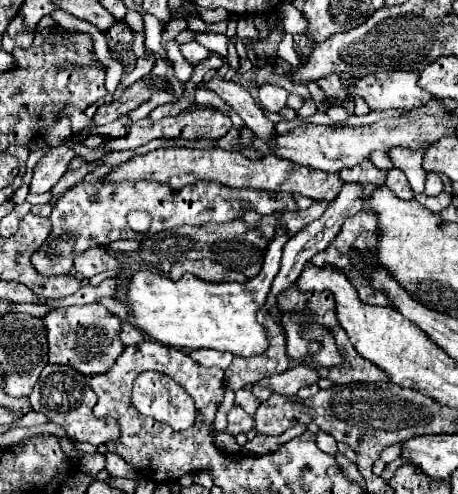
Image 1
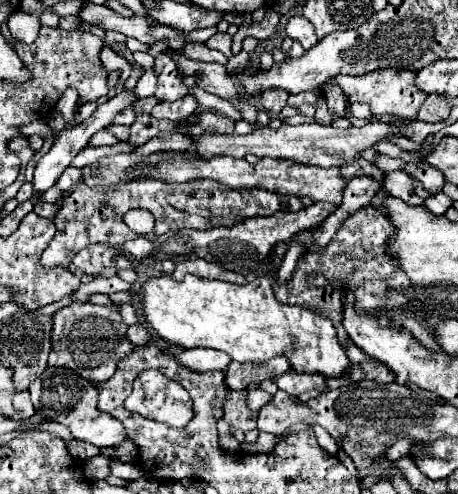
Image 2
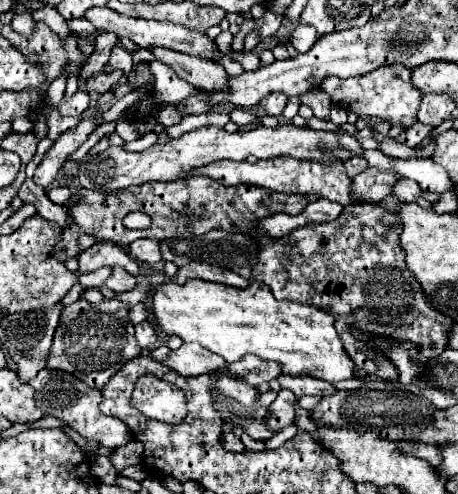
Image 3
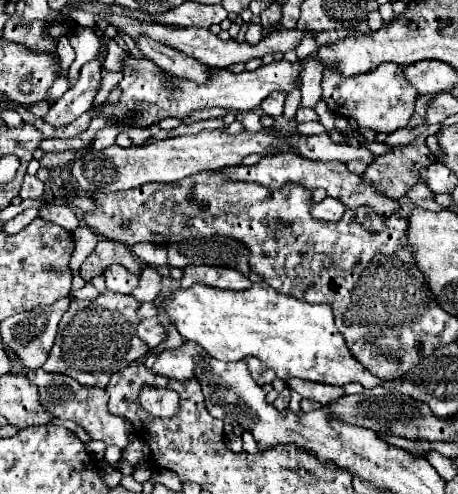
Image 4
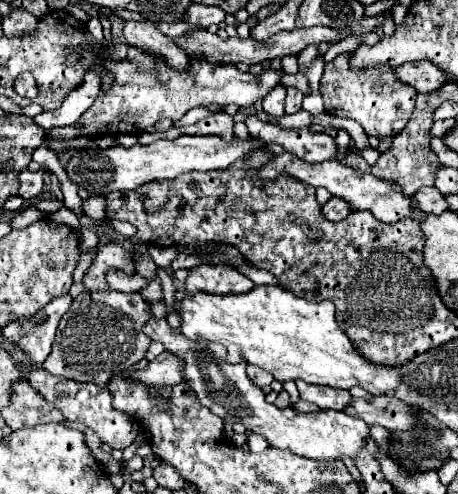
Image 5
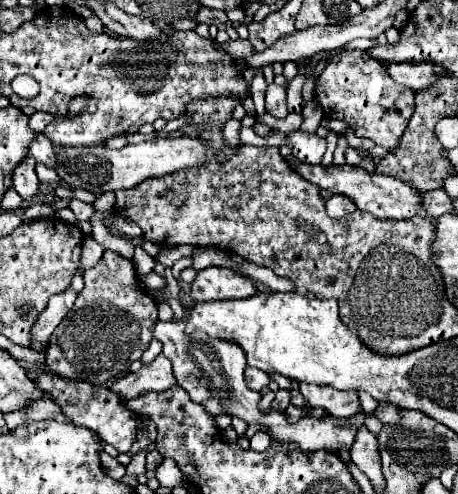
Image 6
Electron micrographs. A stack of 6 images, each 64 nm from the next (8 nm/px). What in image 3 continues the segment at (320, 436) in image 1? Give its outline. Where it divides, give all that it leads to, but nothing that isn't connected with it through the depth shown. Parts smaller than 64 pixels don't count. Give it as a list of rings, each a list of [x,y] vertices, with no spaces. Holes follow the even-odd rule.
[[[298,404],[295,405],[296,420],[295,425],[303,431],[314,432],[317,426],[310,420],[310,413]]]

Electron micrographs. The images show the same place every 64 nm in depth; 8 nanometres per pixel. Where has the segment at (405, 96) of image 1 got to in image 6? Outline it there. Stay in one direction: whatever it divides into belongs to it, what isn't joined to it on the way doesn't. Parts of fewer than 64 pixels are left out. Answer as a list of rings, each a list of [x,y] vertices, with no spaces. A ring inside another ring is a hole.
[[[348,50],[326,62],[320,78],[316,80],[314,100],[324,110],[326,118],[344,120],[358,138],[370,138],[374,144],[394,152],[398,140],[414,110],[414,90],[396,84],[384,64],[364,56],[362,50]]]

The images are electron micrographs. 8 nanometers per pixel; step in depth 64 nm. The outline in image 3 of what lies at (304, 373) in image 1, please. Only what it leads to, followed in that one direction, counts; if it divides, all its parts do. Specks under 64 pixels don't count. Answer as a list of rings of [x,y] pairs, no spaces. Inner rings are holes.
[[[278,376],[278,382],[282,388],[292,390],[298,398],[300,396],[332,396],[332,392],[336,392],[336,388],[324,380],[316,380],[316,378],[308,378],[308,376]]]

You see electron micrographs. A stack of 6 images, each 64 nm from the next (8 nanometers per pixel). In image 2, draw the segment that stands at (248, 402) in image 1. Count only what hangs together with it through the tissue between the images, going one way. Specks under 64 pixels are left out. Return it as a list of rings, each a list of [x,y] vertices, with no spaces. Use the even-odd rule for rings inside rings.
[[[248,390],[248,408],[252,412],[258,412],[262,408],[262,404],[268,404],[272,400],[272,394],[264,392],[264,390]]]

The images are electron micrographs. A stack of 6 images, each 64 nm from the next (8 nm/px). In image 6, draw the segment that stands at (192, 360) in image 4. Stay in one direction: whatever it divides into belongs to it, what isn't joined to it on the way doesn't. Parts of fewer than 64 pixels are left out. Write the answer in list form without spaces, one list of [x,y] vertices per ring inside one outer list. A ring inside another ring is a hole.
[[[160,354],[152,364],[142,366],[134,374],[126,374],[118,378],[112,386],[108,386],[112,392],[116,392],[124,400],[132,400],[136,396],[148,394],[148,392],[164,392],[170,386],[176,384],[172,362]]]

